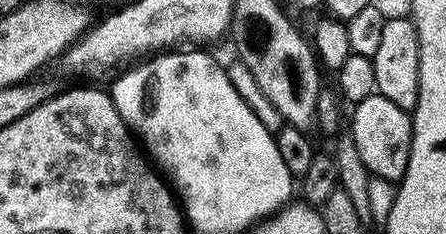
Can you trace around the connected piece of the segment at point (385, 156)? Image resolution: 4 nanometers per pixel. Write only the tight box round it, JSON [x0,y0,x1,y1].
[350,94,414,182]

